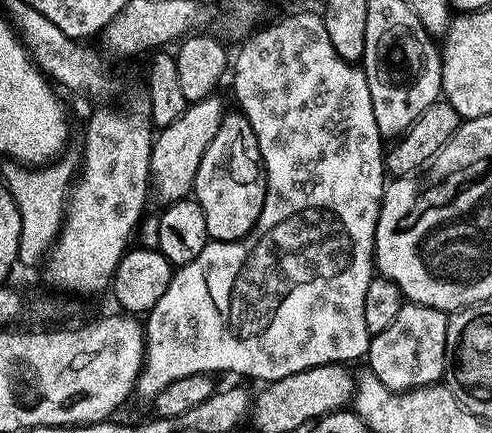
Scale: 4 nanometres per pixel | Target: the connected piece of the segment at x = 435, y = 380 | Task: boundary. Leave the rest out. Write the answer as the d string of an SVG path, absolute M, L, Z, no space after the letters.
M406 302L400 308L396 320L392 320L392 324L388 324L388 328L384 328L384 332L371 337L370 351L365 356L365 361L370 362L370 366L368 366L369 373L374 374L376 380L380 380L380 384L397 391L419 390L421 386L432 386L441 383L443 381L442 373L445 375L448 370L447 321L447 315L441 310L421 306L415 302Z

